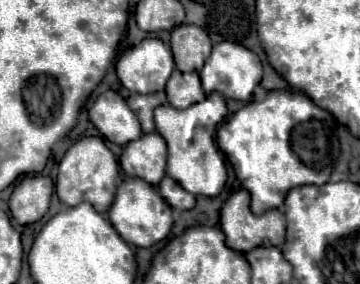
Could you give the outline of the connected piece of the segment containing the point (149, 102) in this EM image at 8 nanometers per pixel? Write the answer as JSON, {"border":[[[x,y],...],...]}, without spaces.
{"border":[[[156,92],[156,94],[130,94],[128,106],[134,110],[134,114],[140,120],[140,126],[144,132],[154,132],[154,108],[168,104],[166,92]]]}

